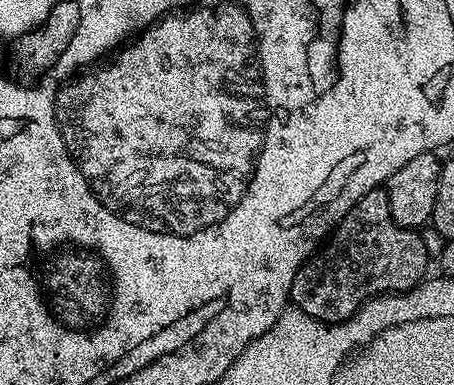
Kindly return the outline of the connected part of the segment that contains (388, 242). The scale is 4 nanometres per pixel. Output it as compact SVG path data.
M379 188L360 196L358 203L338 221L325 245L298 269L296 280L292 280L290 302L321 322L347 322L363 302L375 296L405 292L417 286L427 277L426 265L431 265L431 262L421 233L404 228L392 220L388 196L385 189Z

